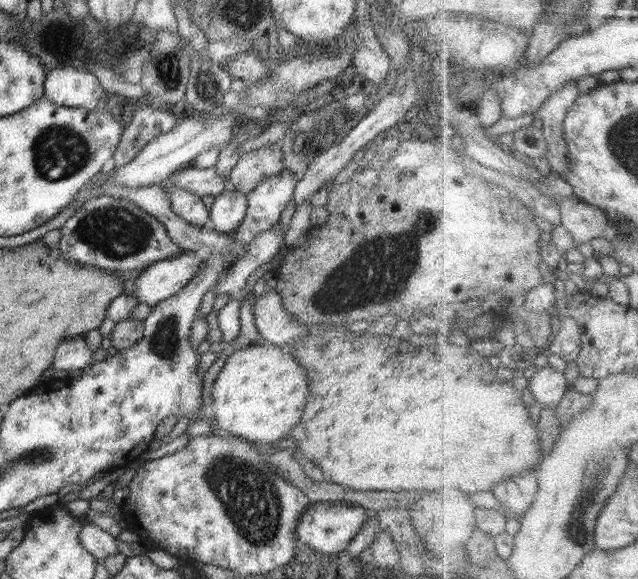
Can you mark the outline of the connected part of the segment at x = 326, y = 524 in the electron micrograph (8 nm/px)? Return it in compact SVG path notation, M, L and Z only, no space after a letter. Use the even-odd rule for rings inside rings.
M336 499L329 502L310 502L296 526L296 540L302 541L316 553L334 555L347 549L348 544L358 535L364 522L370 520L368 509L351 502Z

